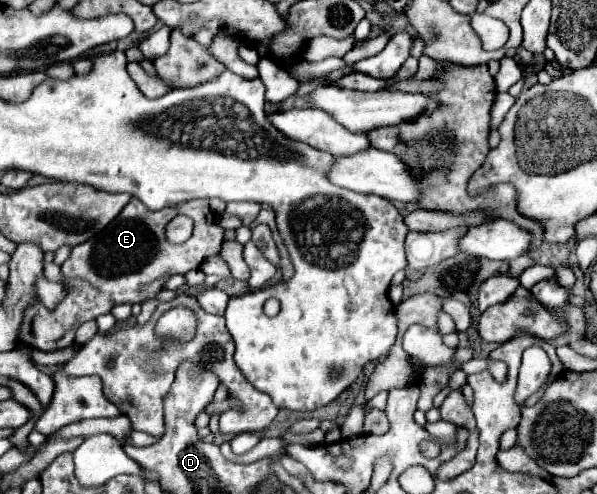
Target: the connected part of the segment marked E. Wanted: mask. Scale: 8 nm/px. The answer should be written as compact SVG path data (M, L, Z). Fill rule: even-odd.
M132 198L110 226L106 226L88 242L72 248L70 258L62 264L62 272L68 278L66 298L54 312L46 310L38 300L32 304L32 308L26 308L18 342L38 350L60 350L72 346L74 332L82 322L110 312L116 304L136 304L154 298L164 288L170 276L196 270L200 268L204 258L216 256L222 248L222 242L224 230L214 220L214 212L210 210L208 200L190 200L176 208L154 212L148 210L140 200ZM176 214L188 214L194 220L194 232L184 244L172 244L166 240L166 224ZM144 278L148 286L146 292L142 290ZM80 280L88 282L98 292L84 292L84 288L80 288Z

